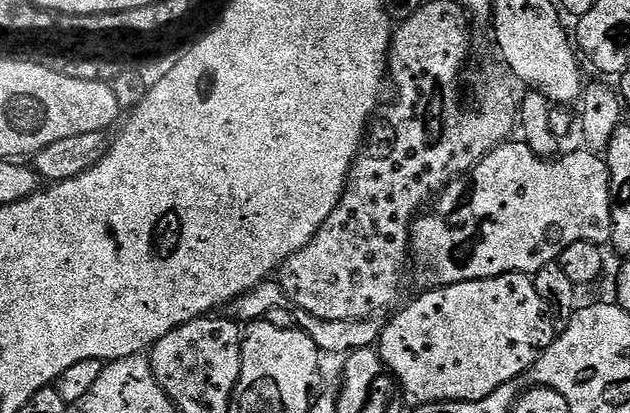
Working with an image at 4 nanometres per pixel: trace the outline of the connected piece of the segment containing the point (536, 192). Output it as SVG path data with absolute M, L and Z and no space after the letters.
M507 141L494 151L489 151L487 155L470 171L470 174L454 179L447 187L437 196L438 215L426 215L422 213L415 218L410 228L410 251L412 259L419 263L428 274L435 280L438 285L447 283L463 283L473 279L487 279L497 275L507 275L513 271L523 273L533 273L544 269L544 265L557 263L560 253L568 249L568 245L577 243L596 243L606 245L610 243L610 230L612 229L612 217L610 216L610 171L606 167L606 160L601 154L595 153L589 149L574 151L571 155L563 154L561 157L543 157L532 153L532 149L525 141Z

